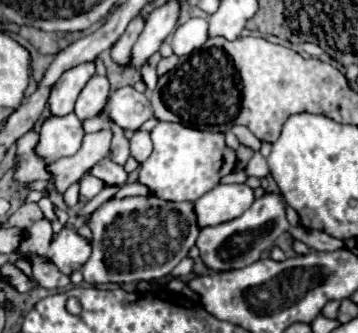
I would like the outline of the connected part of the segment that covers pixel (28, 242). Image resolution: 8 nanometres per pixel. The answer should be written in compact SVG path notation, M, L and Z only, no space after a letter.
M42 218L32 228L28 228L28 238L22 242L20 252L36 252L52 260L64 274L72 274L82 268L90 258L90 240L82 238L78 232L64 228L60 234L52 234L50 220Z

